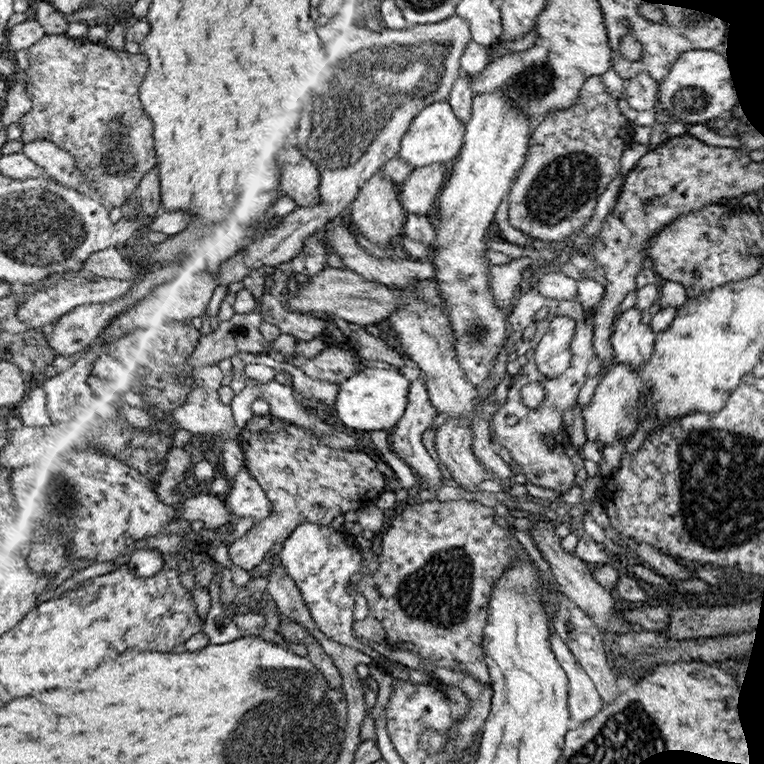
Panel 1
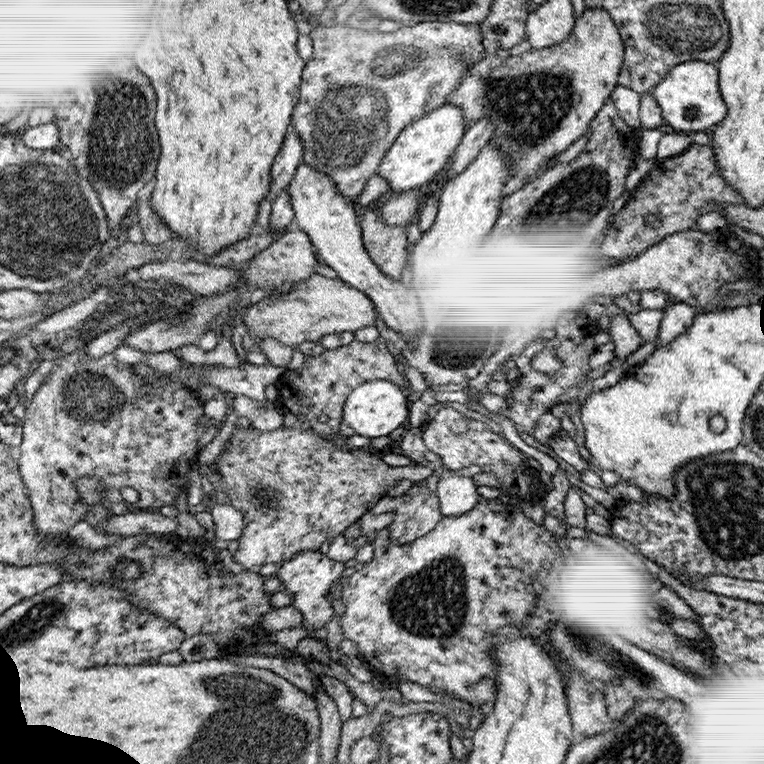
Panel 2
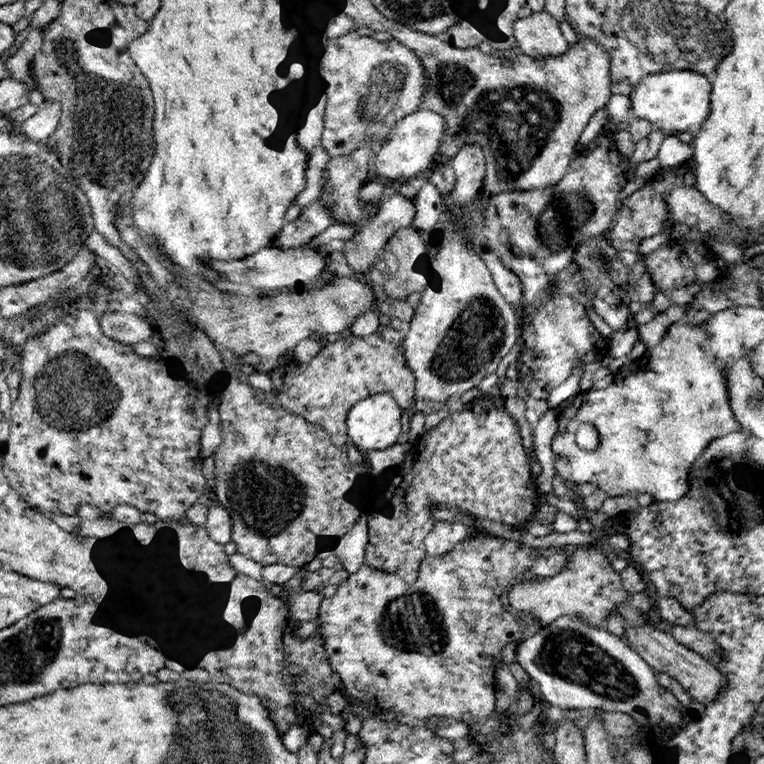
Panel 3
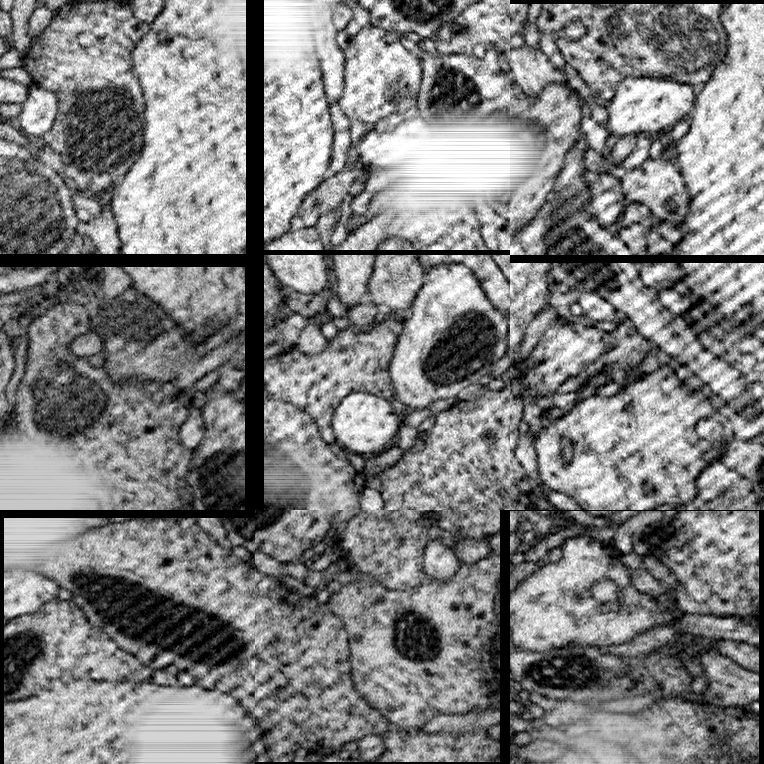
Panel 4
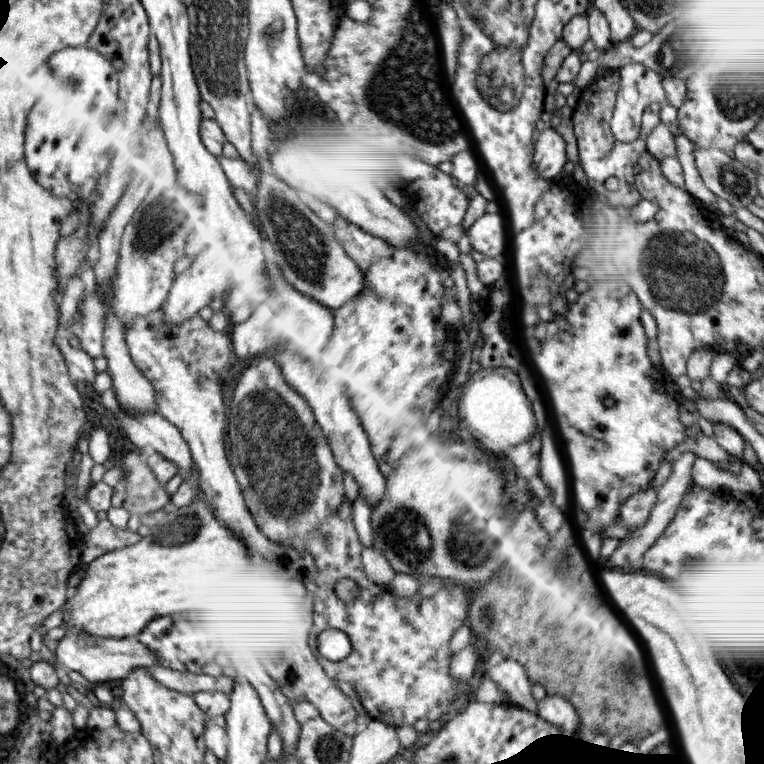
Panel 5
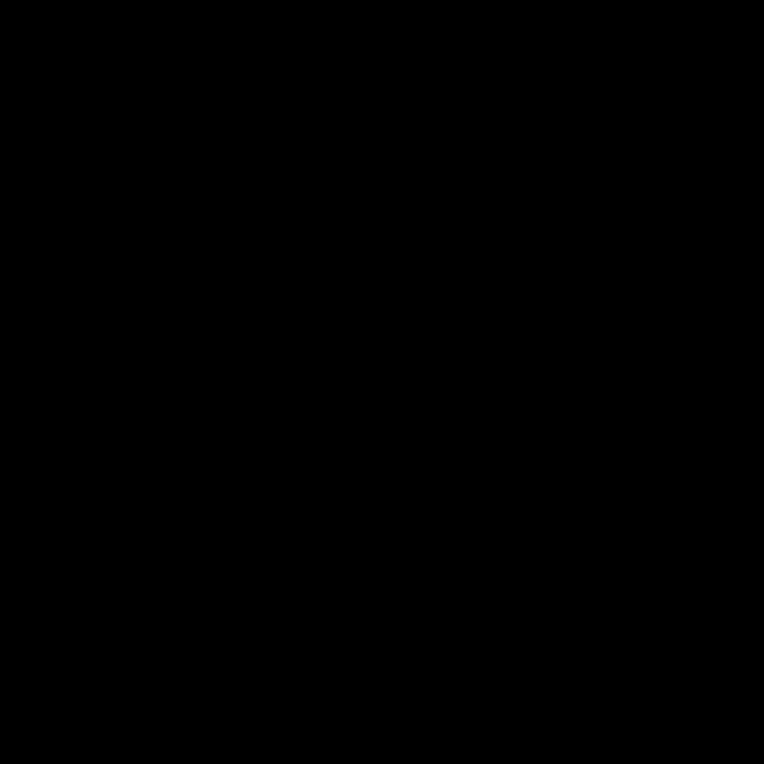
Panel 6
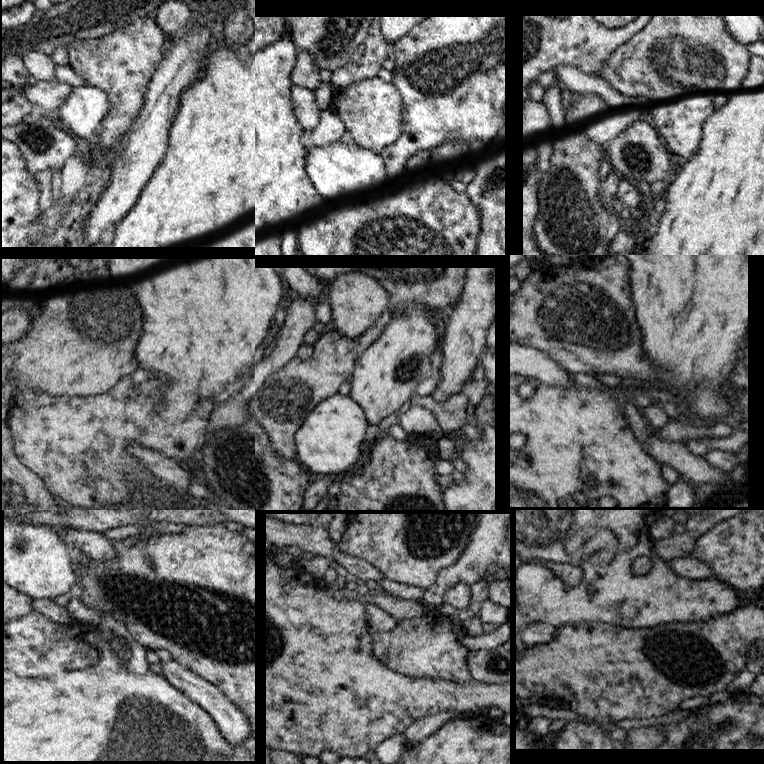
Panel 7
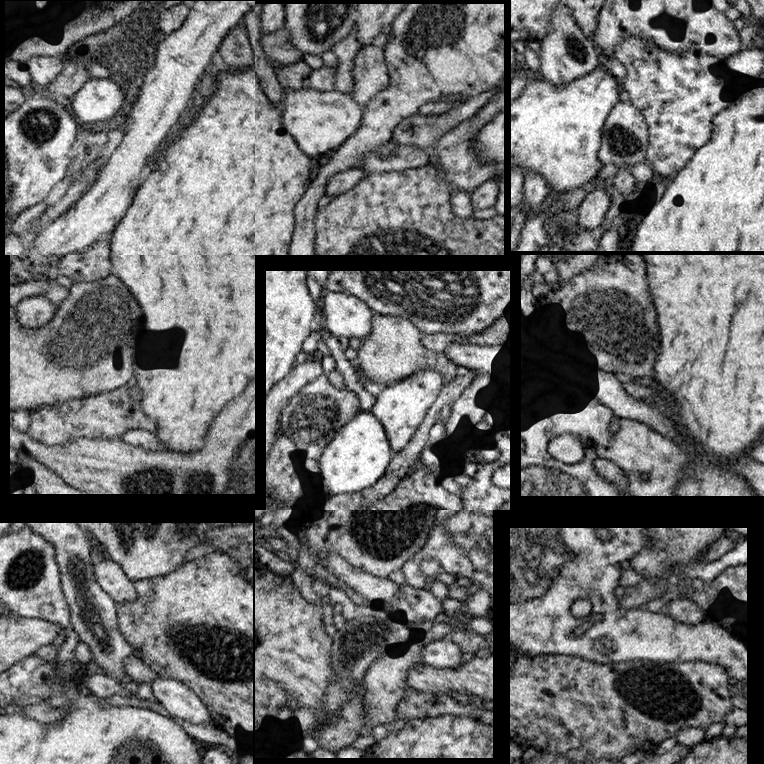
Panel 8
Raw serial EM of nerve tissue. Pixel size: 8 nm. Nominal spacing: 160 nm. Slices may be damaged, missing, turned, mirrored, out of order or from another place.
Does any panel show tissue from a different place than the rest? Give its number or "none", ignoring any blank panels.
5

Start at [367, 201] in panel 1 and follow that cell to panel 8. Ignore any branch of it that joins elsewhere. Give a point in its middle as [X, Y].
[394, 352]

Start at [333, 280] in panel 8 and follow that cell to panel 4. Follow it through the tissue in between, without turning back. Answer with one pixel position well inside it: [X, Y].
[441, 222]

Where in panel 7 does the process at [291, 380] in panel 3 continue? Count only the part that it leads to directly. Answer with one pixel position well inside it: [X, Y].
[291, 396]

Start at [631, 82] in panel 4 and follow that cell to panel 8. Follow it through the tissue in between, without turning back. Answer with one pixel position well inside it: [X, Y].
[555, 131]

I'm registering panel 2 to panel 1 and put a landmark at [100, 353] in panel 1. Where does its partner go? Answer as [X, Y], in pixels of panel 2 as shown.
[102, 359]

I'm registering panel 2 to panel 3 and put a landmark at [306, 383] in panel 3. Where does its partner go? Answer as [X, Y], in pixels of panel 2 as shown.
[292, 387]

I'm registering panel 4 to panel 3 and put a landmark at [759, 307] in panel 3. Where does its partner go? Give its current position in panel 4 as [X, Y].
[759, 316]

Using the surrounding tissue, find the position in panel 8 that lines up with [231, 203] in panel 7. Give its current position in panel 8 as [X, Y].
[227, 189]

